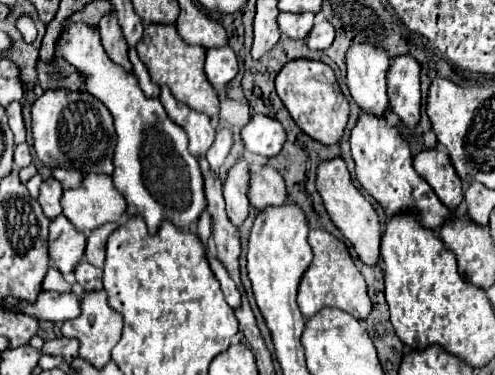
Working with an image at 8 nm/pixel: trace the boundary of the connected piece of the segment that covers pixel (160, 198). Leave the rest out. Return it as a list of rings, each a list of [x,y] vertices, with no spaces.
[[[82,22],[72,24],[60,34],[56,56],[66,58],[86,76],[86,92],[96,96],[114,116],[118,144],[114,148],[112,180],[116,190],[128,202],[126,214],[142,216],[150,234],[156,234],[164,222],[190,232],[206,210],[206,194],[202,170],[198,160],[188,152],[188,140],[182,128],[166,116],[158,98],[148,100],[142,94],[134,74],[112,64],[100,44],[98,30],[92,30]]]

